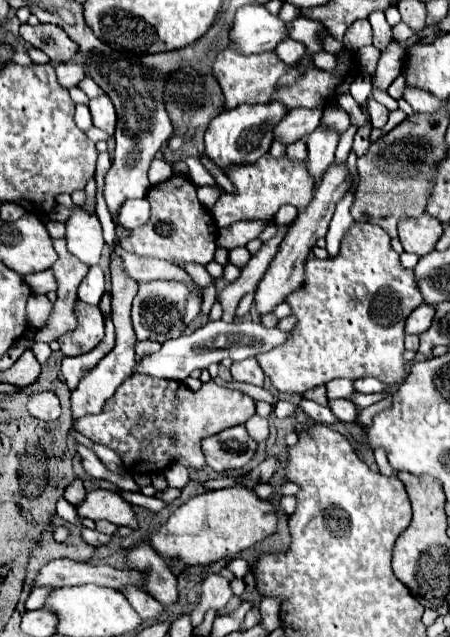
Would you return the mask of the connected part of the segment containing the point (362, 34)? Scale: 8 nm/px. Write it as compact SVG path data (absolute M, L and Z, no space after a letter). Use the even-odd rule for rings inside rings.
M357 20L349 26L345 38L343 38L343 44L345 48L357 52L359 48L363 46L369 46L373 42L373 30L371 30L371 24L369 20Z

